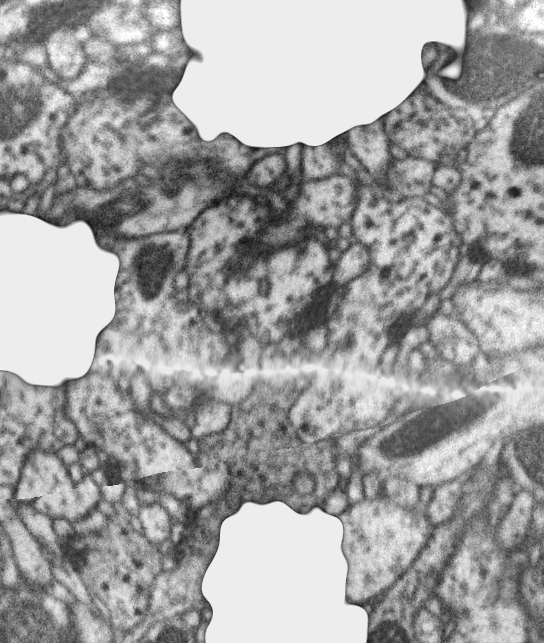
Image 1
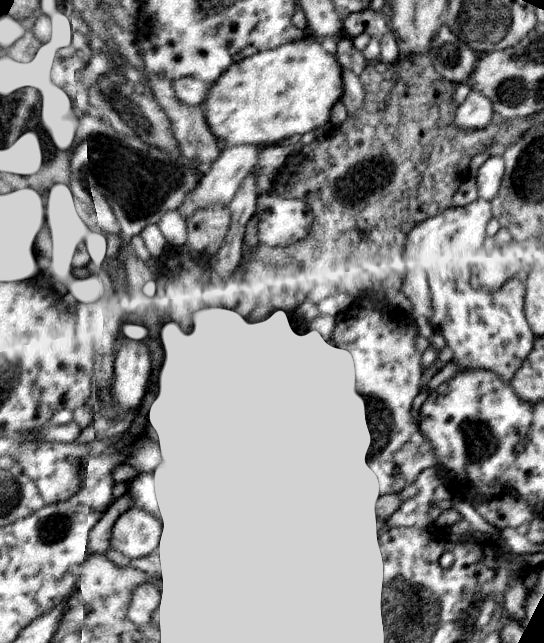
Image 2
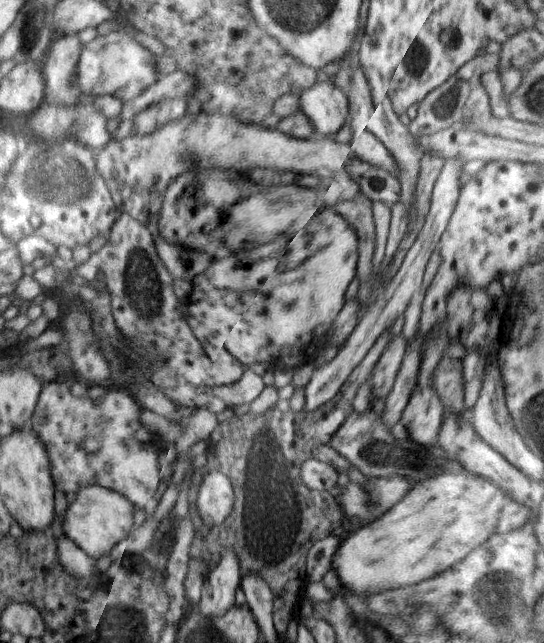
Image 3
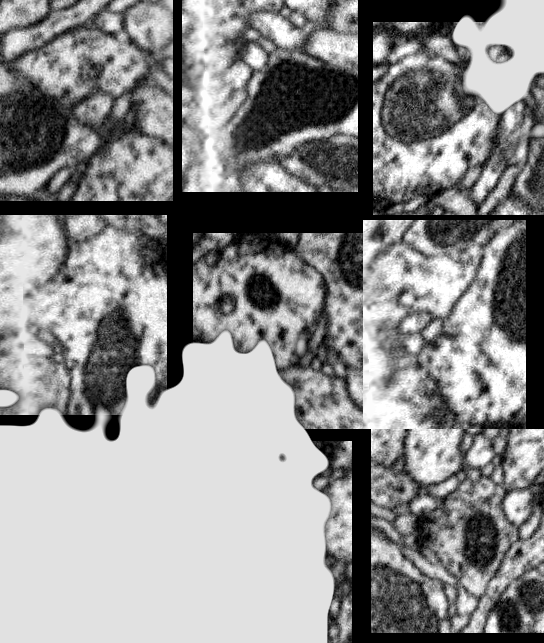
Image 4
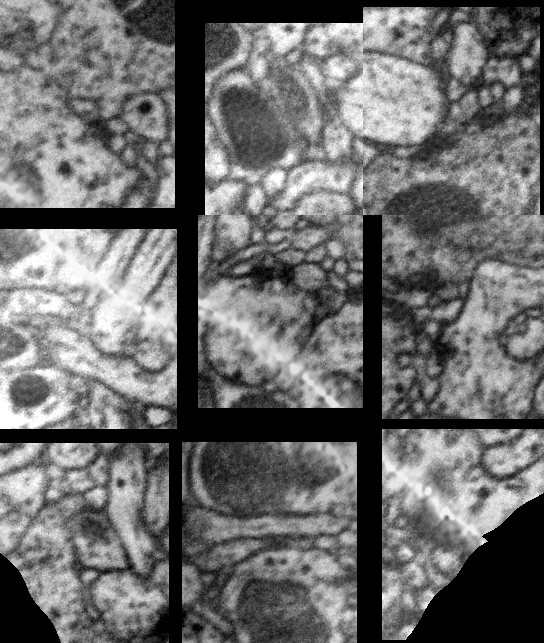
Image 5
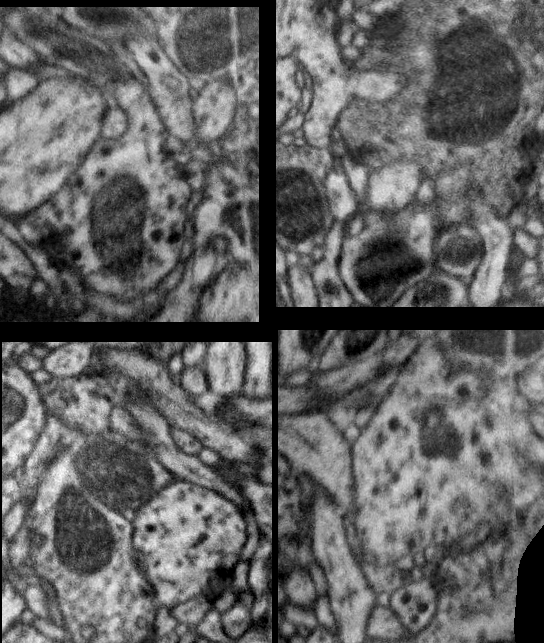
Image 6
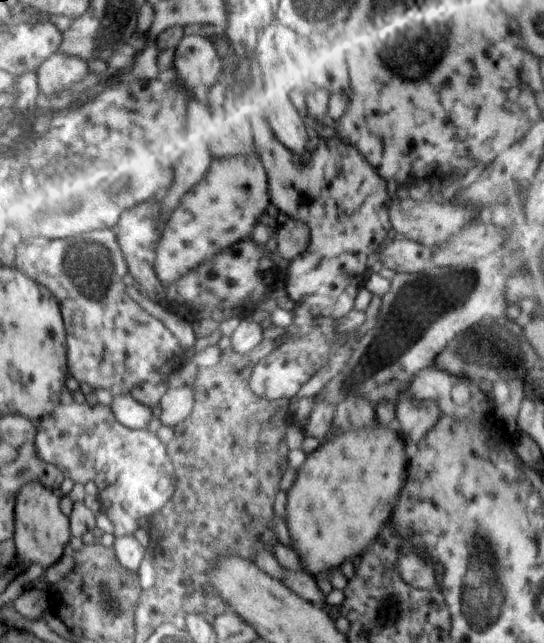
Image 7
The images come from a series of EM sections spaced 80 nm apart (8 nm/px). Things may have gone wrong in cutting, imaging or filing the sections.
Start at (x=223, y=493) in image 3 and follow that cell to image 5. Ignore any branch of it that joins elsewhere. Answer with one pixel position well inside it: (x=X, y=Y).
(x=482, y=384)

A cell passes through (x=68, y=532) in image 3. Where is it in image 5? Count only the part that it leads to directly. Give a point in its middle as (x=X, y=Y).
(x=540, y=335)

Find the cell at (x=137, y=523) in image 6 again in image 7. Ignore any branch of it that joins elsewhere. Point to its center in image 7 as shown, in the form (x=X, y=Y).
(x=221, y=210)

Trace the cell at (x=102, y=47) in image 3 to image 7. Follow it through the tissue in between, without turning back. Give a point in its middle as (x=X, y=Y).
(x=18, y=51)

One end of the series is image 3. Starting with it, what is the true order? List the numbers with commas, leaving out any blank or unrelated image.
3, 6, 5, 2, 4, 7, 1

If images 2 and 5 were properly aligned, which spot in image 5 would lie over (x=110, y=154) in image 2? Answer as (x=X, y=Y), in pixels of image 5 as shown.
(x=243, y=101)

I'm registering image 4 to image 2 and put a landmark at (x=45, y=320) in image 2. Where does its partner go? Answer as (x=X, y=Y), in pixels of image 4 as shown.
(x=492, y=407)

